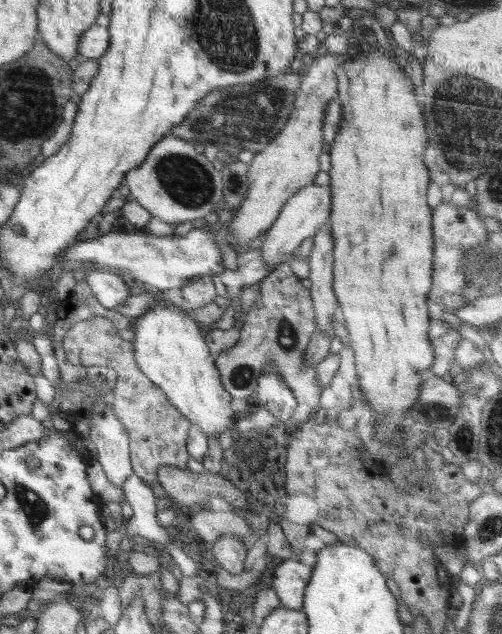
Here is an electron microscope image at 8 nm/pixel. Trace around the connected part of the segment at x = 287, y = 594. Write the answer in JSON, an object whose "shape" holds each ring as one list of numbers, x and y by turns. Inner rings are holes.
{"shape":[[295,557,277,561,271,584,282,607,301,610,312,572,312,566,300,563]]}

